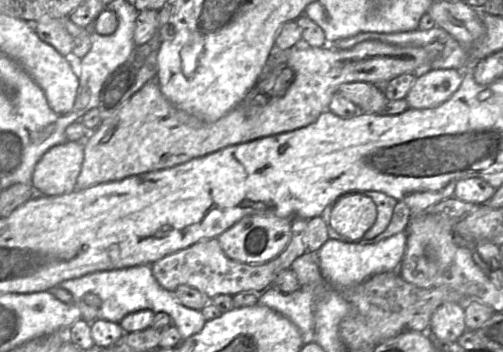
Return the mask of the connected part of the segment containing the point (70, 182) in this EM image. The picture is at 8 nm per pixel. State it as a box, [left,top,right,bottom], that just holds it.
[31,141,83,195]

